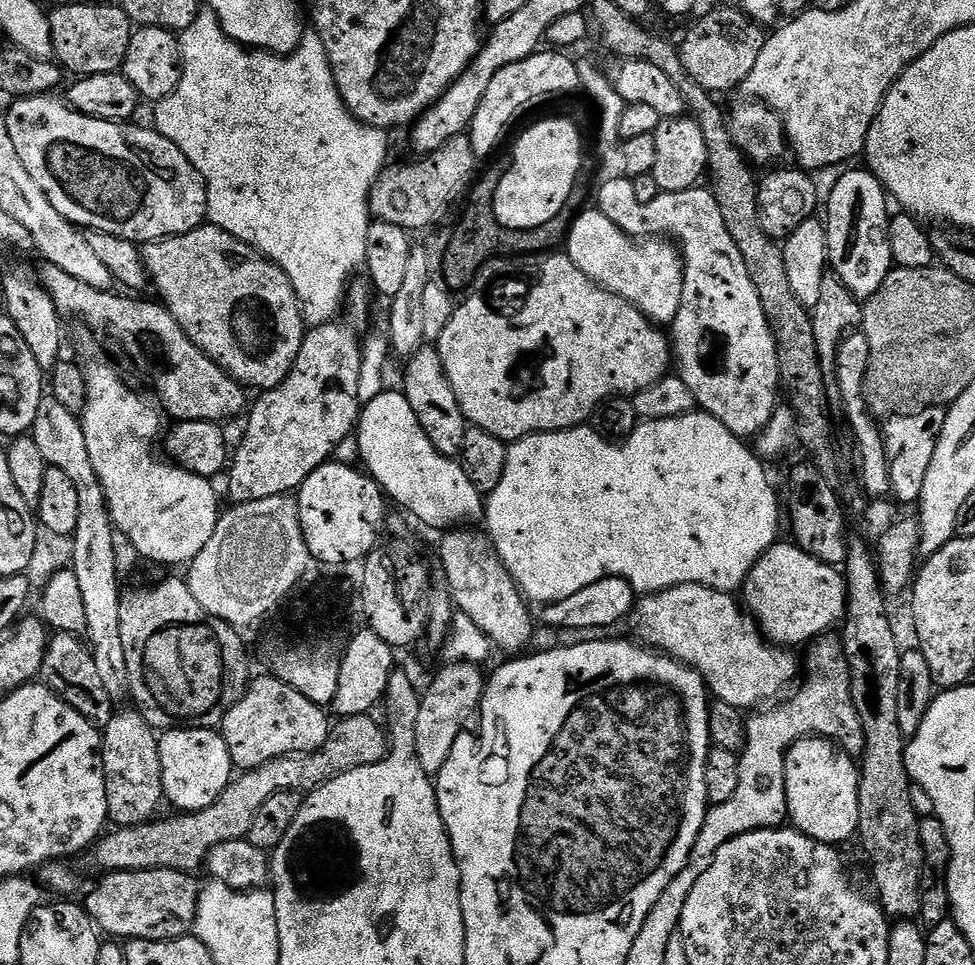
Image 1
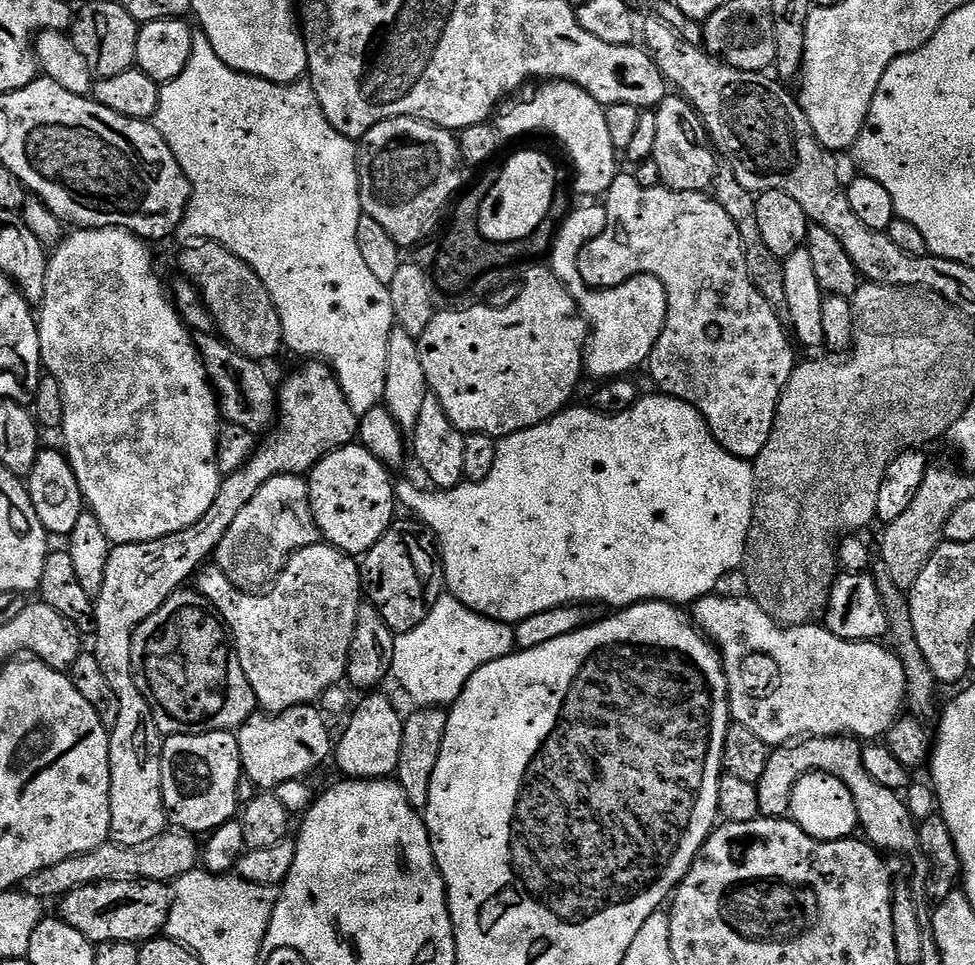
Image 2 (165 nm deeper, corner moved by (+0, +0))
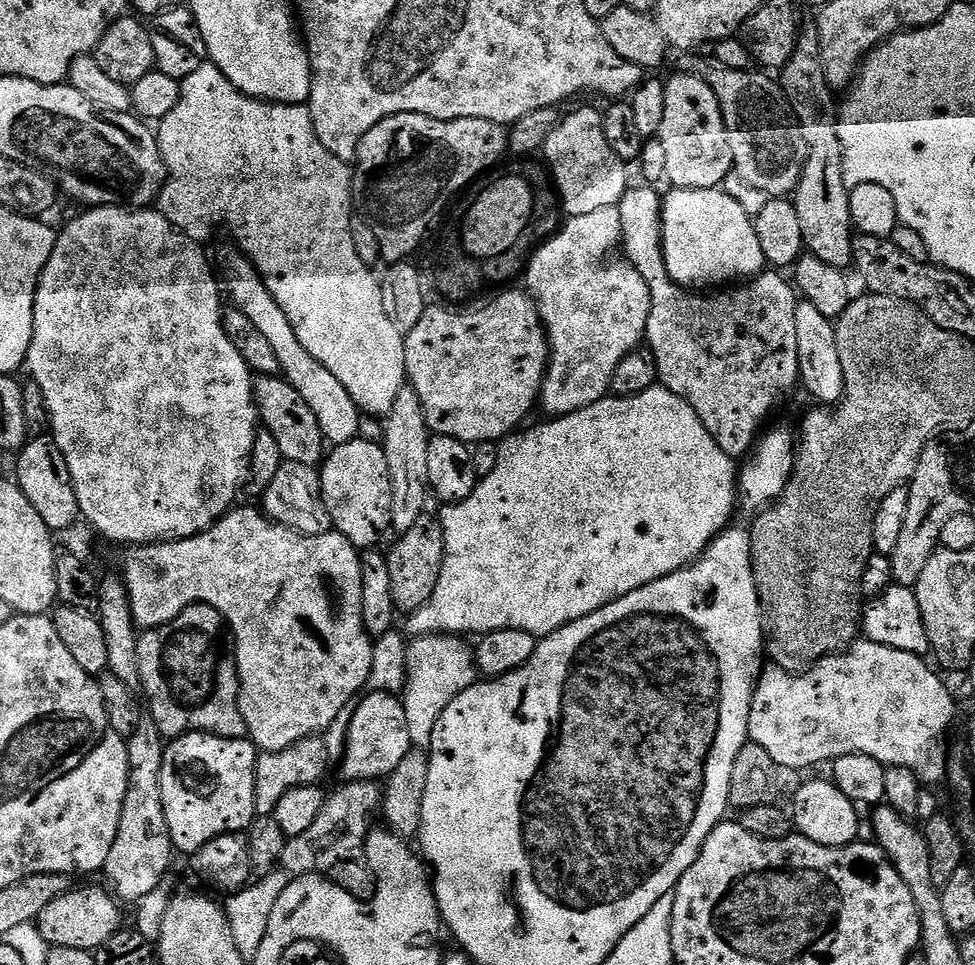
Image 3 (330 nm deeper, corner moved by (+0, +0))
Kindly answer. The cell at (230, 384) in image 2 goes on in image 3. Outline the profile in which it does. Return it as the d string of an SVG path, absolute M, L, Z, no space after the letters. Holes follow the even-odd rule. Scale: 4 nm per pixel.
M257 375L254 395L259 423L268 428L270 434L274 434L285 461L290 464L302 462L302 466L316 468L326 455L326 441L313 411L306 406L302 395L282 375Z

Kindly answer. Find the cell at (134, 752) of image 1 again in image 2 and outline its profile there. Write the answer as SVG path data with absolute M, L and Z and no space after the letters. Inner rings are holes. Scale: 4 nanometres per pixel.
M304 362L293 376L288 376L278 388L278 419L274 427L259 441L252 457L232 476L225 476L220 481L218 498L210 505L210 510L194 522L186 530L178 530L178 534L170 534L166 538L158 538L150 542L134 542L133 544L117 544L108 555L106 574L102 577L102 590L94 597L95 633L90 651L98 658L98 666L102 666L102 675L110 682L115 696L118 698L118 718L110 730L110 840L127 848L142 846L154 838L161 836L169 827L168 812L164 808L162 794L162 750L165 737L160 735L154 722L154 714L150 702L138 690L134 678L134 634L154 610L161 608L175 592L181 591L184 584L193 579L200 569L213 559L217 546L222 542L226 530L230 530L230 522L238 518L242 506L254 498L254 494L263 484L270 482L275 476L304 476L311 473L312 467L324 456L345 448L357 439L360 431L361 417L350 410L350 402L344 398L342 386L337 382L332 369L323 362Z

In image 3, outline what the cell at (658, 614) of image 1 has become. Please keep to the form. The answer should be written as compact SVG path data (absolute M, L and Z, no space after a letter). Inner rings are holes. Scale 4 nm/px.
M861 639L853 644L851 648L835 656L823 656L819 662L802 672L787 672L775 666L765 667L761 671L760 679L756 682L756 693L752 696L752 709L750 710L750 722L748 723L750 740L758 746L762 746L770 754L774 762L784 770L787 770L787 768L812 768L815 764L825 763L824 765L827 765L840 756L861 752L867 756L873 756L879 764L910 770L920 779L921 785L943 785L945 783L946 766L950 763L948 731L951 730L952 719L956 716L956 700L952 697L951 690L940 681L941 673L935 667L932 667L933 669L928 668L928 662L925 657L906 654L902 650L894 650L890 646L882 646Z

